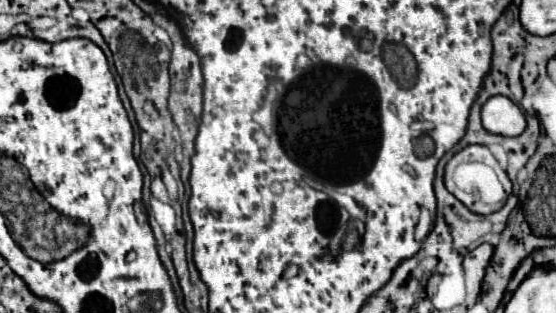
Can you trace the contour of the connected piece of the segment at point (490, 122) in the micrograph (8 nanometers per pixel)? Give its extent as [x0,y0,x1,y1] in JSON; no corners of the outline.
[482,95,526,137]

